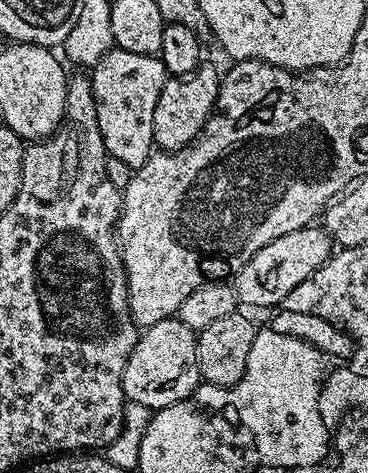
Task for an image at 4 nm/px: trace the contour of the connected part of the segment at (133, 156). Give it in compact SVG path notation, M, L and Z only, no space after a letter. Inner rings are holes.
M113 46L100 61L90 75L92 93L96 97L96 121L100 121L100 137L104 137L106 154L111 160L123 163L129 169L137 169L148 162L155 150L154 126L152 117L156 117L156 101L160 101L160 89L164 89L168 76L166 66L158 55L144 53L128 53L128 49Z

